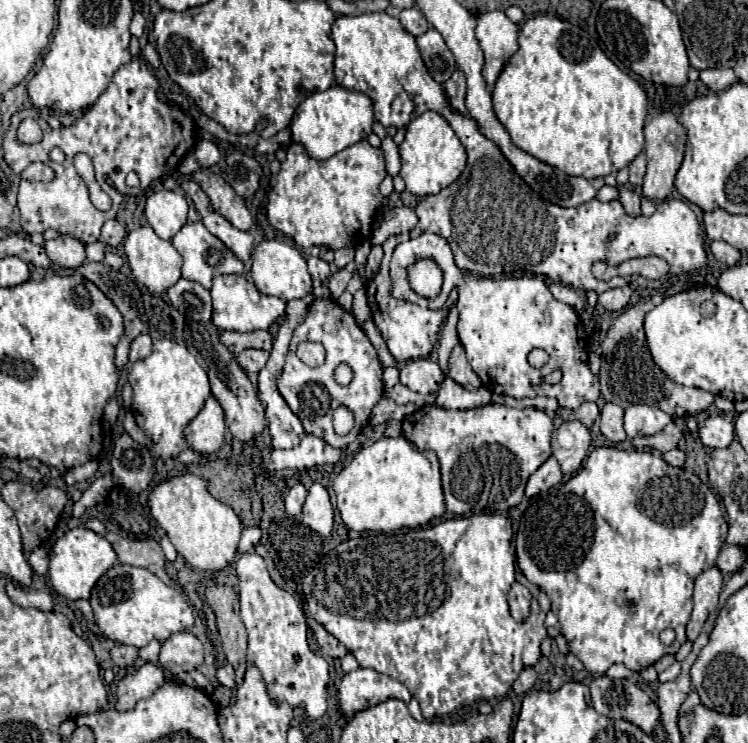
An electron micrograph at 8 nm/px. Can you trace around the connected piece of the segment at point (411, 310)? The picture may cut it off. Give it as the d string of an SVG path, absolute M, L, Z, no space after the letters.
M400 234L391 236L386 241L386 244L382 244L384 250L384 256L382 259L382 266L380 266L380 272L370 280L366 292L368 292L368 300L372 304L372 318L374 318L374 324L378 326L382 338L386 340L388 348L390 348L390 354L398 360L398 362L406 362L410 358L428 358L430 352L434 350L434 342L438 340L440 336L440 328L448 316L448 310L452 304L456 304L456 298L458 298L458 290L454 288L444 304L442 310L426 310L426 308L420 308L418 304L410 304L410 302L404 302L400 298L394 298L392 296L392 282L390 282L390 261L396 244L401 241L407 241L410 239L409 234Z

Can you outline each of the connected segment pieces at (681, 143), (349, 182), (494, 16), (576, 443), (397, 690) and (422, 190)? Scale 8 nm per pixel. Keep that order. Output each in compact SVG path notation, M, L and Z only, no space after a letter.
M662 112L644 126L644 136L646 136L648 170L646 170L646 176L644 176L642 194L644 194L644 198L648 198L652 202L662 202L674 188L674 176L676 176L676 172L682 164L682 158L684 158L686 132L672 112Z
M366 140L344 148L342 152L338 152L328 160L312 160L300 144L290 144L280 172L270 180L270 194L266 206L268 220L272 228L294 238L296 246L300 248L328 246L332 250L338 250L344 246L358 246L372 234L374 212L384 200L384 196L378 190L384 176L386 176L384 152L380 148L370 146Z
M486 12L478 16L476 40L484 52L482 76L492 90L504 64L518 48L518 26L504 12Z
M562 422L552 436L552 456L558 460L564 474L580 468L590 450L590 430L582 422Z
M370 668L348 672L338 686L338 708L346 718L388 698L398 698L406 704L412 700L408 688L402 682Z
M426 110L406 126L406 136L400 144L400 162L400 176L406 182L406 190L424 198L438 194L462 174L466 166L466 150L444 116L434 110Z

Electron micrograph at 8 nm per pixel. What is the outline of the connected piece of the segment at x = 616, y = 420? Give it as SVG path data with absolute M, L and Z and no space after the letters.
M606 402L602 412L602 422L600 422L600 430L602 434L612 440L612 442L622 442L626 440L626 432L624 432L624 426L622 426L622 418L624 418L624 410L612 402Z

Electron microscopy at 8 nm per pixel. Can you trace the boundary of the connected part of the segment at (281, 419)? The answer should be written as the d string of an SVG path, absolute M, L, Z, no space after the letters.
M290 300L288 302L288 306L286 306L288 320L280 326L280 330L276 334L276 340L274 340L274 348L270 352L270 360L268 360L266 368L260 370L260 374L258 374L258 396L260 396L260 400L266 408L266 414L268 414L268 428L270 428L270 436L272 436L272 446L274 448L284 448L284 450L290 450L290 448L298 446L300 440L306 436L300 418L288 408L288 404L284 404L284 398L280 396L280 392L276 392L276 376L280 374L280 368L284 366L284 358L288 354L288 344L290 344L292 332L296 328L296 324L300 324L300 320L304 320L306 310L308 310L308 304L304 300Z

